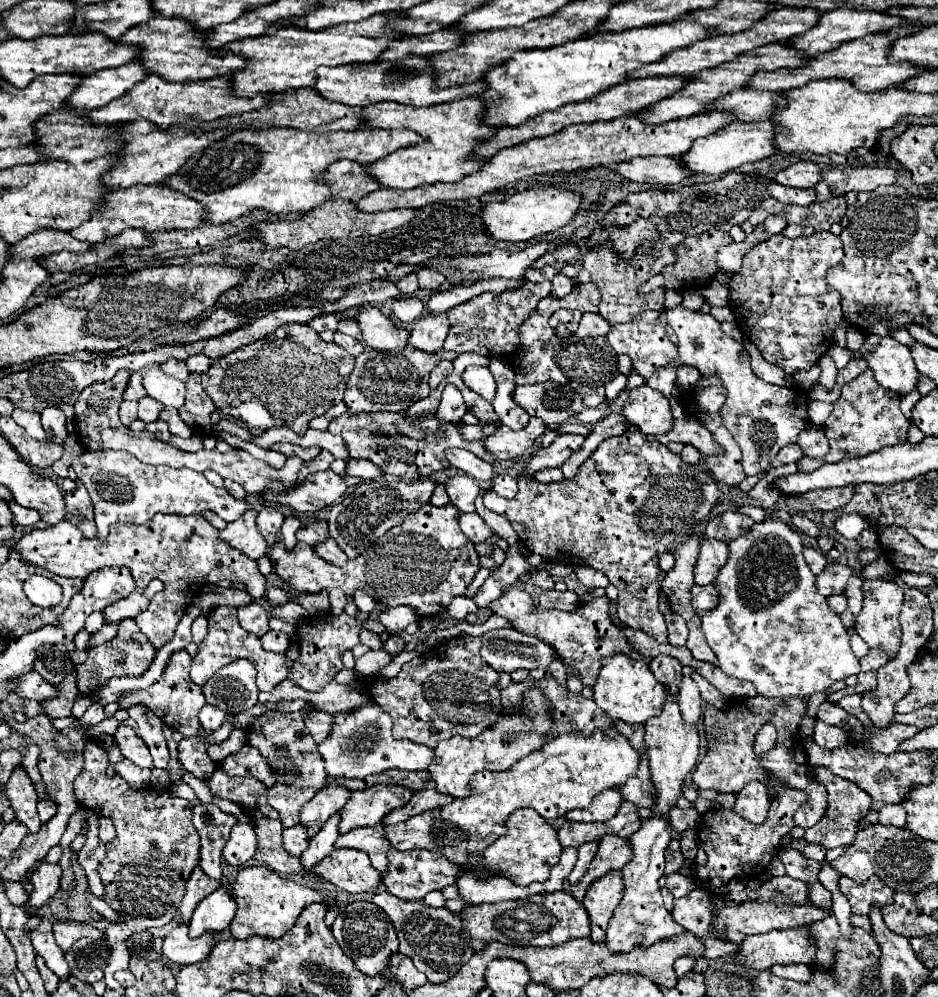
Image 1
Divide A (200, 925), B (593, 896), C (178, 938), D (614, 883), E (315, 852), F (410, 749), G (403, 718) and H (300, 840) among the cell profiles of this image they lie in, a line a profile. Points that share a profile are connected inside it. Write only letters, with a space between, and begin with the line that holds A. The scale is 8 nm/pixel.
A
B D
C
E
F
G
H

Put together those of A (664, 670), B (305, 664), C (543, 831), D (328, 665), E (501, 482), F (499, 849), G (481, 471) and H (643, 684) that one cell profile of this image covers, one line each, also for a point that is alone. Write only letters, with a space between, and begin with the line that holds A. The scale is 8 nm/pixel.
A
B D
C F
E
G
H

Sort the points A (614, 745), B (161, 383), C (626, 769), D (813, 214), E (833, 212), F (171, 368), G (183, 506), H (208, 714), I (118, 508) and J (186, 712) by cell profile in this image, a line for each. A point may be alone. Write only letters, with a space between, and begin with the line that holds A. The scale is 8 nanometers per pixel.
A C
B
D E
F
G I
H
J

